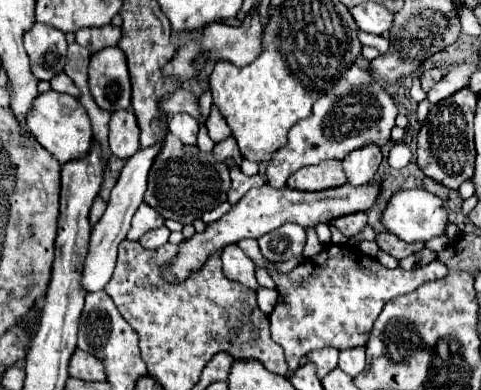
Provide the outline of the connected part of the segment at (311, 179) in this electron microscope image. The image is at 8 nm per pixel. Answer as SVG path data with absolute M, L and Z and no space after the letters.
M327 159L317 165L307 165L289 177L287 187L301 191L321 191L327 187L339 187L347 183L341 163L341 159Z

